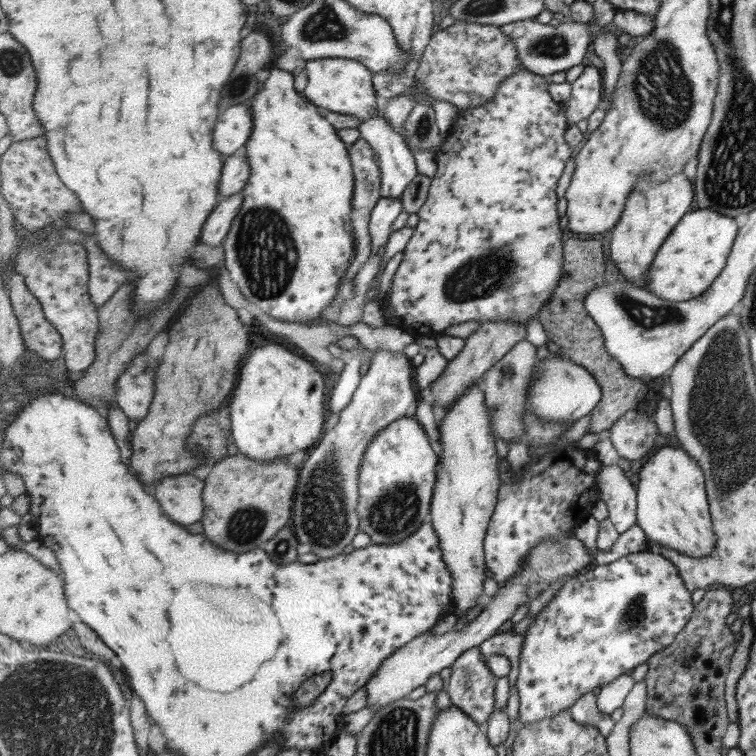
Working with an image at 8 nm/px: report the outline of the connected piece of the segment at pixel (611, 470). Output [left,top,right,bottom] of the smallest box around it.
[599,466,638,533]

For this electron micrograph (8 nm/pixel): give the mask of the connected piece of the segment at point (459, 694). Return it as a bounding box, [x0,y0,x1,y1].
[447,647,497,728]

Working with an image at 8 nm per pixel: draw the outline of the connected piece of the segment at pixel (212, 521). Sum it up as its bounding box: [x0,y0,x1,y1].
[204,451,299,553]

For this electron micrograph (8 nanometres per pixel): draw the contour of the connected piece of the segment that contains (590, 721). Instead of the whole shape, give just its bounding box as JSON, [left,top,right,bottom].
[571,692,616,737]

